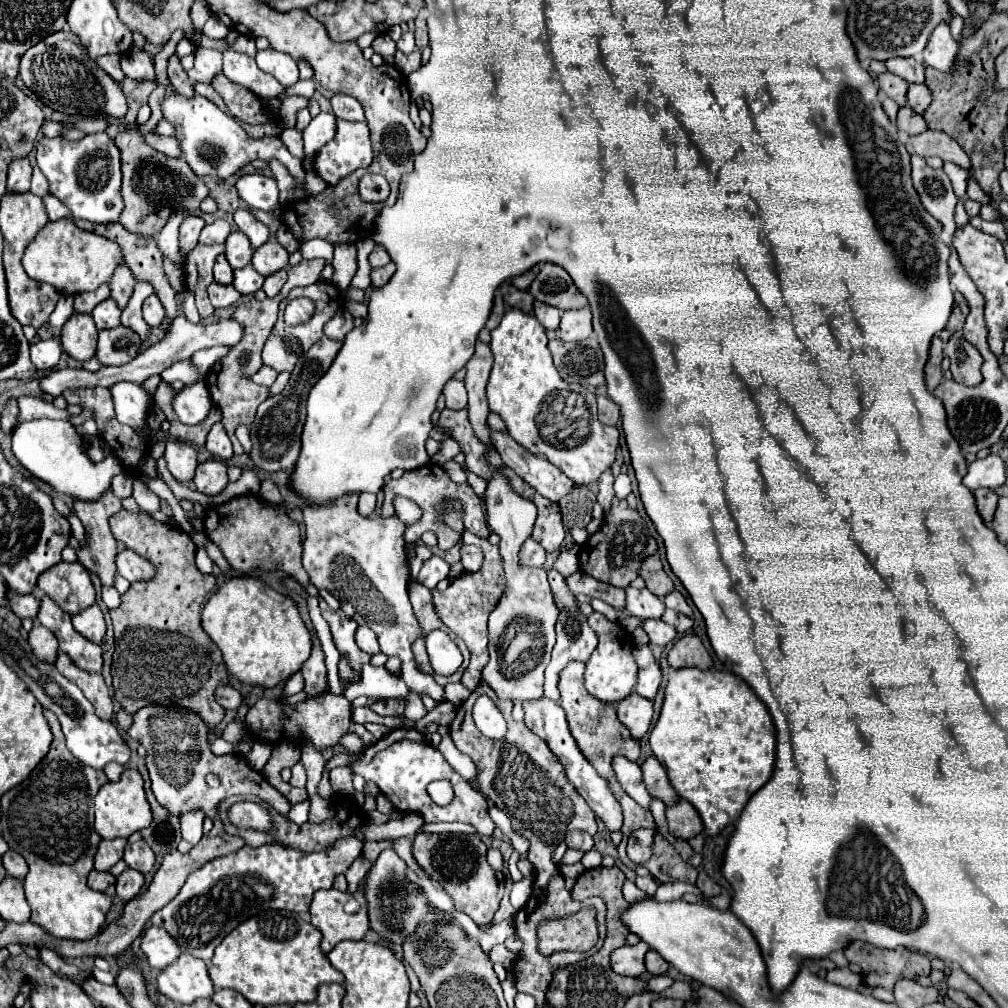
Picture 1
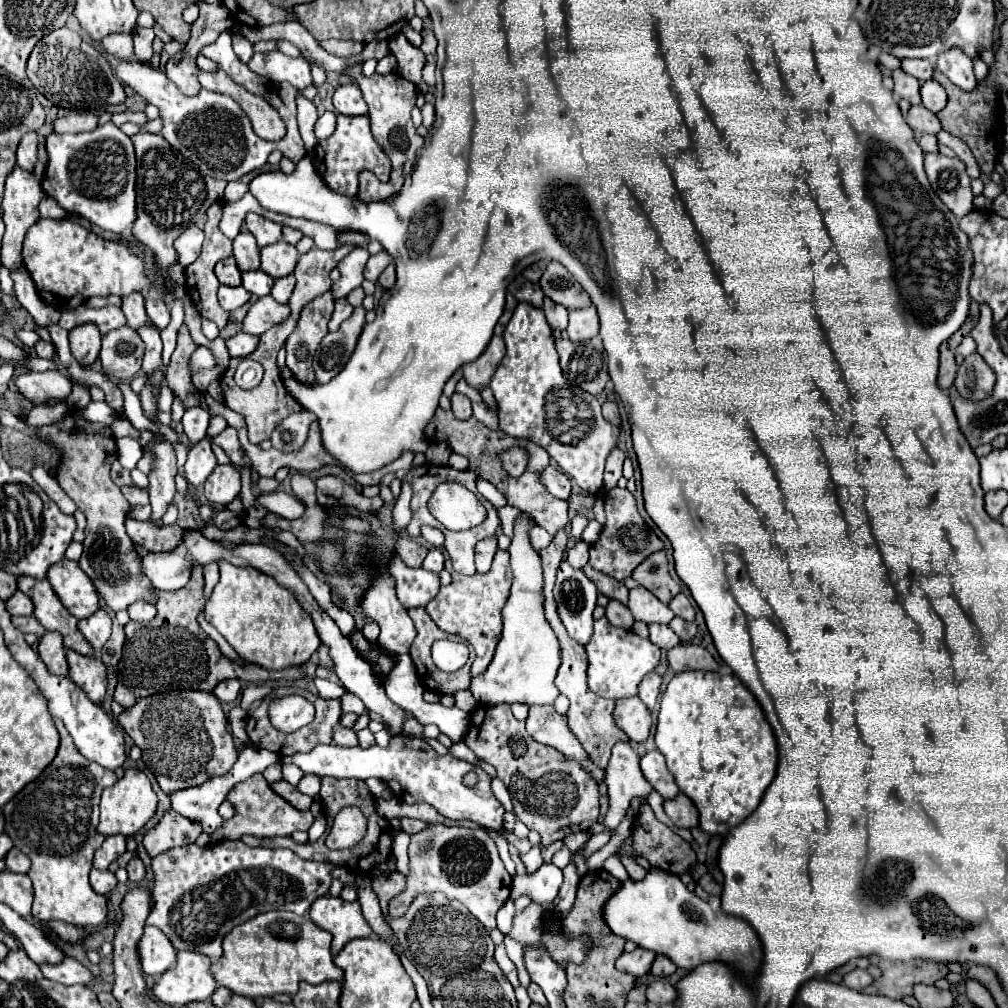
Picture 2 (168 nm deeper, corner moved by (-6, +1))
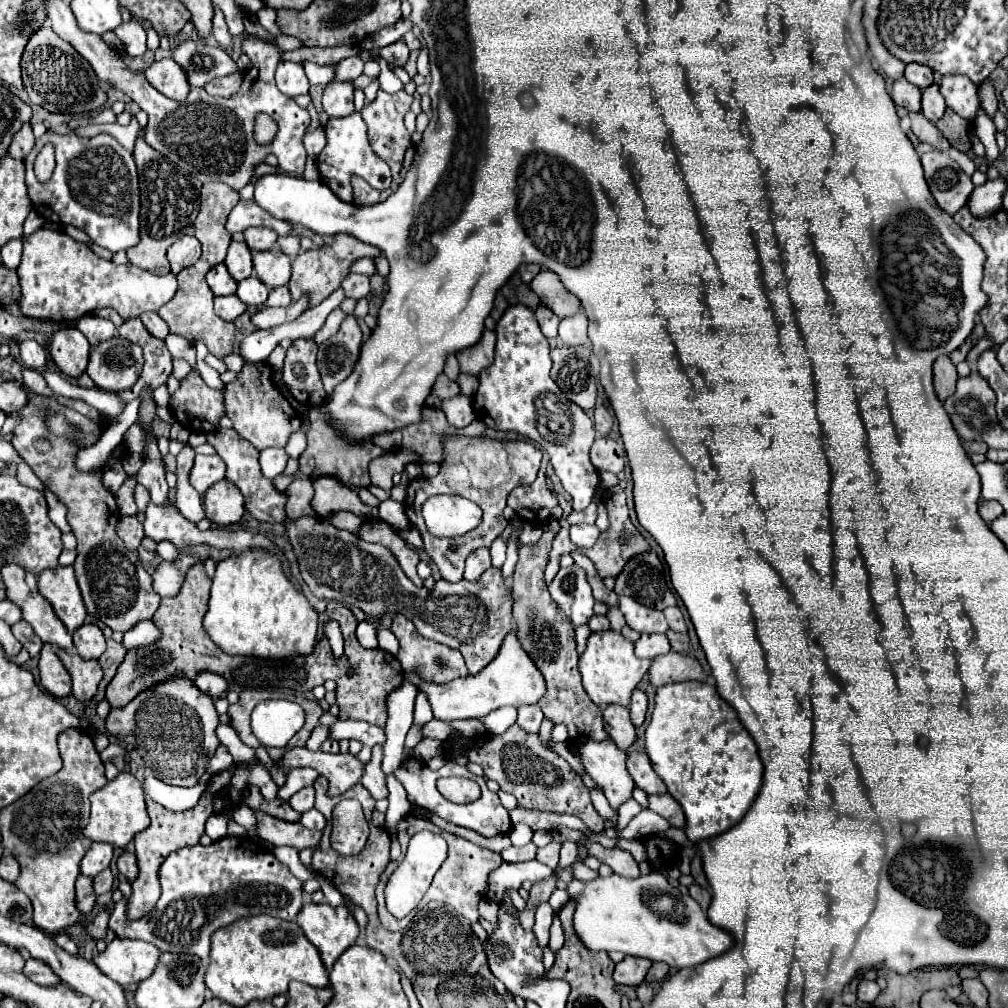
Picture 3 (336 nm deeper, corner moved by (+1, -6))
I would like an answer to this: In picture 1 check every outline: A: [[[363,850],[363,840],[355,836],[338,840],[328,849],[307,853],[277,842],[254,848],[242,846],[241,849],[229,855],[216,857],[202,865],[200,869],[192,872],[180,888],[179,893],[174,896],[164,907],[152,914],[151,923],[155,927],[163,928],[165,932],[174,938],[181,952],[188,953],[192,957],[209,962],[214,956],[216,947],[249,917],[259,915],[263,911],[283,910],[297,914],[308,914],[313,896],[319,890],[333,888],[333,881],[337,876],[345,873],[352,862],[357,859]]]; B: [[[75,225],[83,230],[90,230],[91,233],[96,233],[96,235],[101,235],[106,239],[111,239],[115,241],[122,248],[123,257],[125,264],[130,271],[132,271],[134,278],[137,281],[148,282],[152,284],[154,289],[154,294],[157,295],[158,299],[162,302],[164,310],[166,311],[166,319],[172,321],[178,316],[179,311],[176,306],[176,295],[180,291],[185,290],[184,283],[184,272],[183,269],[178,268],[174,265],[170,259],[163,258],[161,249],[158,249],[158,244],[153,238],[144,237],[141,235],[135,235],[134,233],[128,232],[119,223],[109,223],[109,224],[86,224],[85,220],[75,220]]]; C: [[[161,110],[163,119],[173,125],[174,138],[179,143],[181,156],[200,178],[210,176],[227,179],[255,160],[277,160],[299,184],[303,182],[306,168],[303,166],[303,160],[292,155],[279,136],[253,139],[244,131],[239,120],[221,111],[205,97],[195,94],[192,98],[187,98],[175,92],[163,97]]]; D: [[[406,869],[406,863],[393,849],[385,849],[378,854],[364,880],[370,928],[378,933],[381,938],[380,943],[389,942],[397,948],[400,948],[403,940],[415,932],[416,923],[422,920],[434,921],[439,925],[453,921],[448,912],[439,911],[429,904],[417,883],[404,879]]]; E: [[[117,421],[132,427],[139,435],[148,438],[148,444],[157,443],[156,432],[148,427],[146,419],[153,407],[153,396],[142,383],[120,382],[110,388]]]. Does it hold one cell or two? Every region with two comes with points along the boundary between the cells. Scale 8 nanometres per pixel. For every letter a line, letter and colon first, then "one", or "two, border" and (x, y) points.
A: one
B: two, border (163, 258), (163, 269), (169, 283), (177, 293)
C: one
D: one
E: one

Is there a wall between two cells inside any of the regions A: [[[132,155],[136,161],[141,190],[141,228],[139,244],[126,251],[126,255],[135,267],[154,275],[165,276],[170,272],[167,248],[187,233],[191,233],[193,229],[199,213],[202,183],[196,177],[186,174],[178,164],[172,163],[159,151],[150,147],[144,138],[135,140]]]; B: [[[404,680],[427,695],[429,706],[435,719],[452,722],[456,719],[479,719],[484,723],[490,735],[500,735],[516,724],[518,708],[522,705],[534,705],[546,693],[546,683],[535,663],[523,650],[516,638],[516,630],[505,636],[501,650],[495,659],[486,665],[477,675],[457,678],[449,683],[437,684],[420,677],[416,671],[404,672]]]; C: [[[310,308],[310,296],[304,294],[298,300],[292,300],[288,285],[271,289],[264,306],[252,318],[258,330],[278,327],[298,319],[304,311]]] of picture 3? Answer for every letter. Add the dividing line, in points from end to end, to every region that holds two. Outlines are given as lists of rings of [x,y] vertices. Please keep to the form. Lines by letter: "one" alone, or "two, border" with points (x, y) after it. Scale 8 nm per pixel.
A: one
B: two, border (517, 708), (500, 706), (489, 712), (482, 720)
C: two, border (292, 301), (282, 307), (264, 306)

